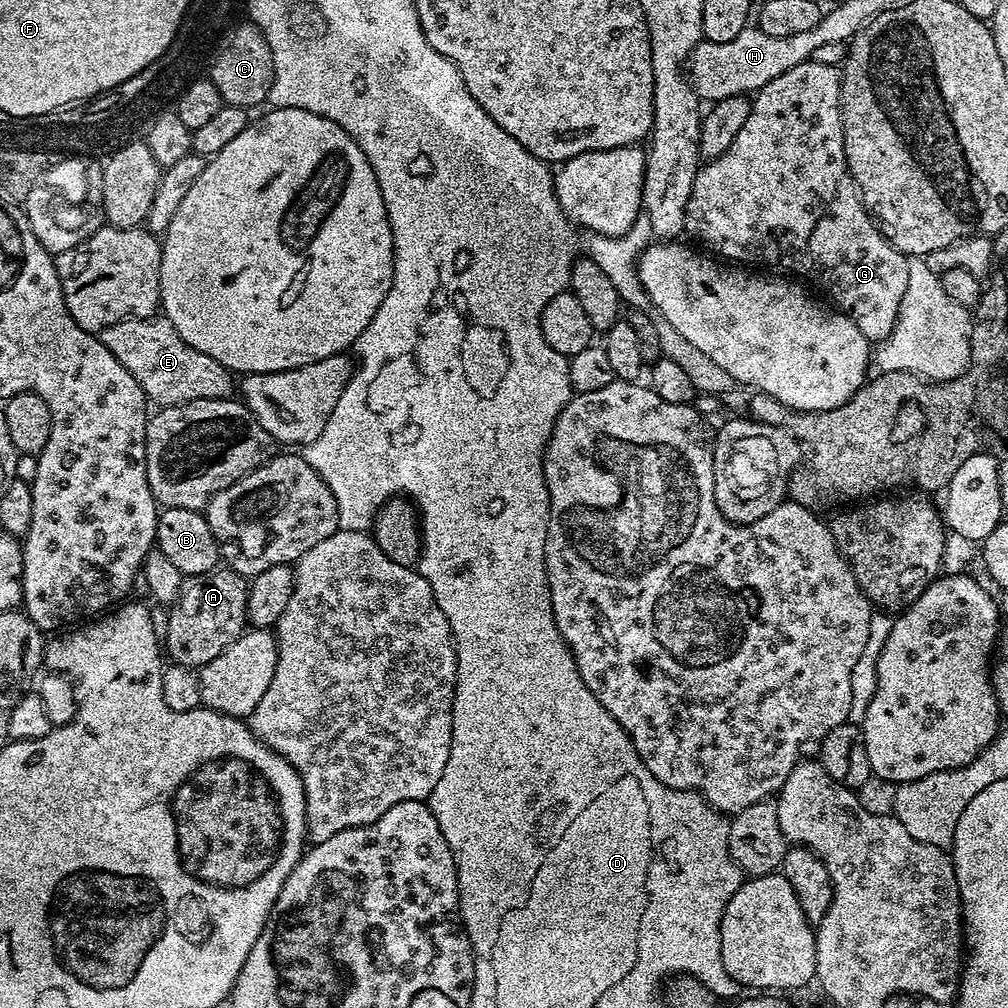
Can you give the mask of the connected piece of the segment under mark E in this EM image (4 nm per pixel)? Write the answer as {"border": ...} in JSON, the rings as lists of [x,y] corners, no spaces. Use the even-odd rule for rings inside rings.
{"border":[[[163,315],[147,320],[123,320],[99,333],[100,340],[134,374],[138,386],[153,405],[185,404],[195,400],[226,400],[234,392],[234,376],[210,354],[194,350]],[[233,380],[233,384],[232,384]],[[156,403],[156,404],[155,404]]]}

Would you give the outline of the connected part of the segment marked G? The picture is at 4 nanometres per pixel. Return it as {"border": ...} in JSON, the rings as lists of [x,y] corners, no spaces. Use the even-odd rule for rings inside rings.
{"border":[[[807,60],[798,66],[794,66],[794,70],[786,70],[786,74],[778,74],[778,78],[774,78],[774,82],[766,82],[766,86],[762,86],[759,92],[751,97],[752,109],[750,114],[742,126],[742,130],[738,130],[734,142],[730,142],[726,154],[701,163],[697,167],[690,202],[686,202],[684,226],[689,237],[691,235],[697,236],[705,244],[705,246],[703,245],[705,249],[713,248],[713,250],[708,250],[715,253],[717,257],[725,256],[728,259],[725,261],[739,262],[744,266],[752,266],[748,265],[752,263],[765,264],[768,267],[765,269],[779,270],[781,273],[791,274],[793,277],[807,282],[813,289],[815,289],[814,287],[821,288],[833,300],[831,303],[855,322],[858,330],[862,330],[862,334],[868,341],[883,342],[888,339],[888,335],[894,330],[898,310],[902,306],[902,294],[906,294],[908,257],[898,251],[881,234],[876,221],[872,219],[868,209],[864,207],[864,202],[860,199],[860,192],[857,190],[854,178],[848,169],[846,150],[844,149],[844,127],[842,126],[842,114],[840,113],[841,75],[841,69],[837,66],[826,66],[822,62]]]}

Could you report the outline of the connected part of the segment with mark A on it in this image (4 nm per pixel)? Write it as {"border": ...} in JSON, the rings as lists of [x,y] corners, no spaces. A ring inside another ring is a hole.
{"border":[[[227,566],[184,578],[175,603],[167,609],[168,629],[162,632],[162,644],[167,655],[168,652],[172,655],[171,663],[199,670],[206,662],[218,658],[218,654],[222,654],[230,642],[243,636],[248,624],[248,586],[249,581],[245,577]]]}

